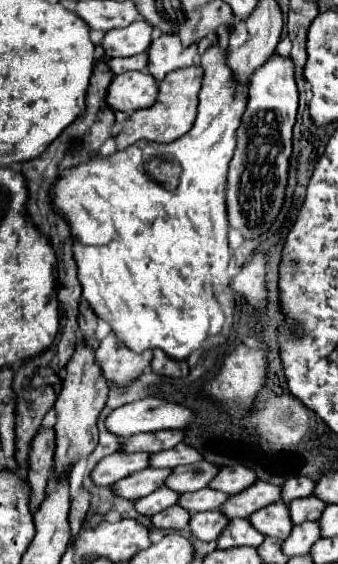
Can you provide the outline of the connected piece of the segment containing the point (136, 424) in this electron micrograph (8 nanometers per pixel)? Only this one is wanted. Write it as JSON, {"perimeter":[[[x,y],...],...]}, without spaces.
{"perimeter":[[[147,397],[111,411],[105,419],[105,427],[119,439],[127,439],[143,431],[151,433],[159,429],[181,429],[191,417],[193,413],[183,405]]]}

